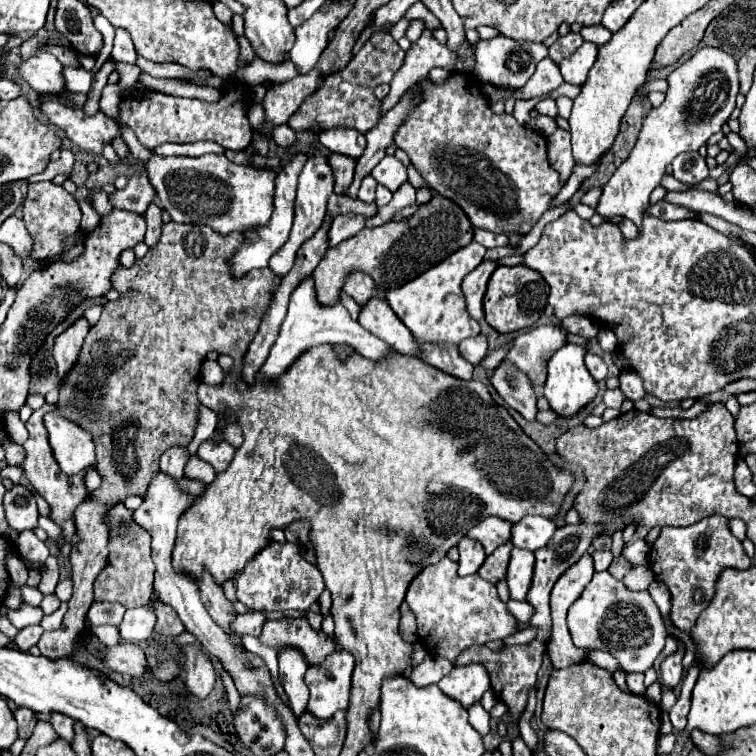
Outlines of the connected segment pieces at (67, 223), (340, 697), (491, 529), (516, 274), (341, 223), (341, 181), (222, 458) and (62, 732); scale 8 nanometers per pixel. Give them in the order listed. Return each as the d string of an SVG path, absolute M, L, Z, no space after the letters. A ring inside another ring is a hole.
M35 182L29 186L27 200L23 202L23 222L35 240L33 258L53 258L61 256L67 238L75 236L81 226L81 208L75 196L71 196L63 186L53 182Z
M335 650L323 664L307 670L305 684L311 692L307 708L311 714L329 720L337 710L349 708L353 668L353 656L345 650Z
M489 516L483 522L479 522L475 528L471 528L467 536L481 542L485 554L491 554L497 546L505 544L511 538L511 522L501 520L497 516Z
M523 264L511 266L511 268L499 266L487 284L487 292L483 300L485 320L501 334L511 334L523 328L531 328L543 314L547 306L547 296L549 296L547 282L533 268L527 268Z
M347 212L347 214L339 214L333 218L333 224L331 224L331 230L329 230L329 246L337 246L339 242L355 236L357 232L361 232L367 224L367 216L363 214L353 214L353 212Z
M331 154L331 168L335 172L335 192L345 192L347 184L351 184L351 176L355 172L357 160L351 156L341 156L341 154Z
M211 438L205 440L205 442L201 442L199 450L197 450L197 456L201 460L209 462L211 466L215 466L217 472L223 470L223 468L227 468L227 462L231 462L233 454L235 454L235 448L231 444L227 444L227 442L219 444L219 442L213 442Z
M51 714L51 724L55 728L55 732L67 740L69 744L73 742L73 720L69 716L59 716L59 714Z

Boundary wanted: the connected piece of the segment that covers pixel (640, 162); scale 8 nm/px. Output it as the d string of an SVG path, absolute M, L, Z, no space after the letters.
M701 48L667 76L667 84L665 102L645 116L633 152L603 188L597 212L607 220L623 216L631 218L639 226L643 208L649 206L649 196L659 186L673 158L681 152L699 150L715 132L721 130L735 110L735 98L739 92L737 60L719 48Z

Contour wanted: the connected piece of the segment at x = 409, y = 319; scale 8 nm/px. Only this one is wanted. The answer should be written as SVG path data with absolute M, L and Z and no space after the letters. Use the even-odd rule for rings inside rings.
M471 242L467 248L455 252L455 256L443 260L443 264L437 264L435 268L423 272L423 276L417 276L401 288L387 292L389 306L411 330L417 344L459 344L461 340L479 334L479 322L471 320L471 316L467 316L467 310L463 308L461 282L483 262L483 256L485 248L477 242Z

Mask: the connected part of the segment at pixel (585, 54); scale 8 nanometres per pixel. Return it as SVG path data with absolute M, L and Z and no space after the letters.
M585 42L571 58L559 64L563 80L569 84L583 86L587 80L587 72L591 70L591 64L595 64L595 60L597 60L597 44Z

